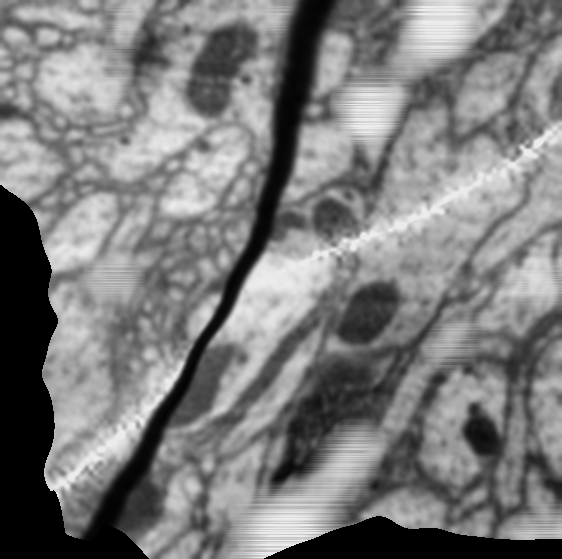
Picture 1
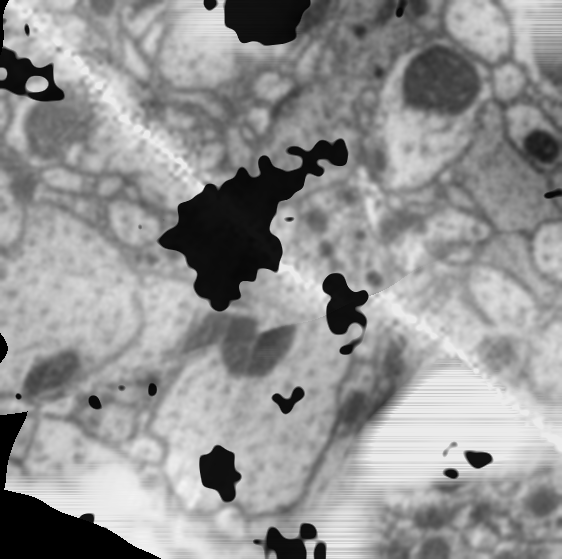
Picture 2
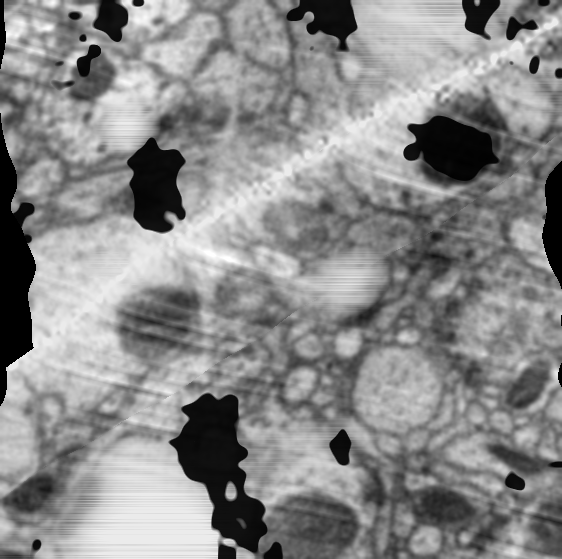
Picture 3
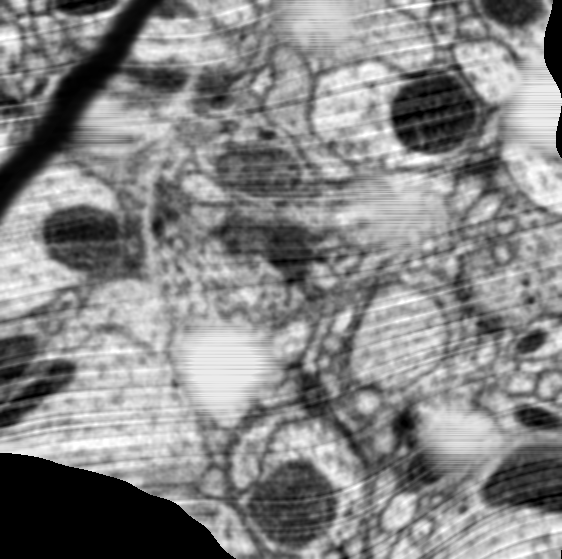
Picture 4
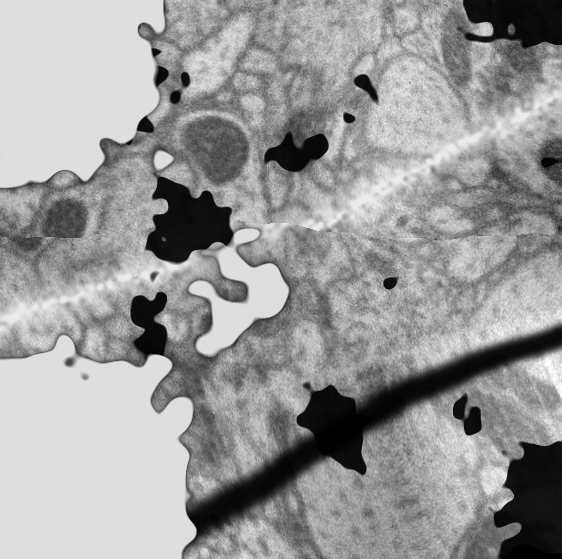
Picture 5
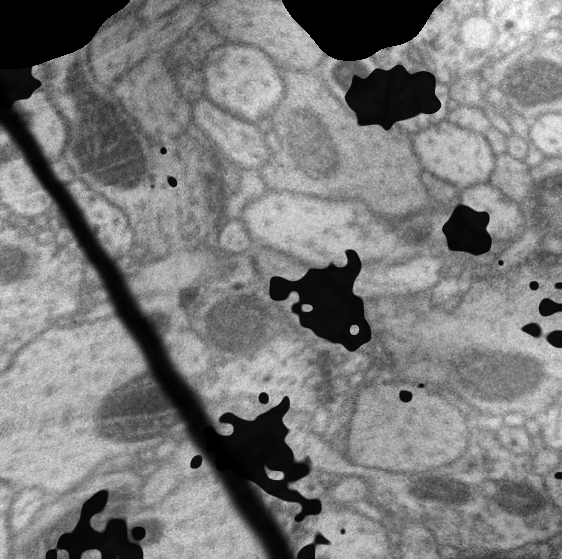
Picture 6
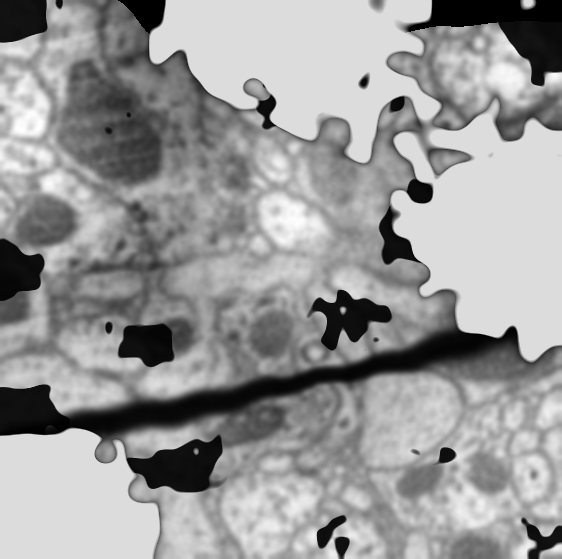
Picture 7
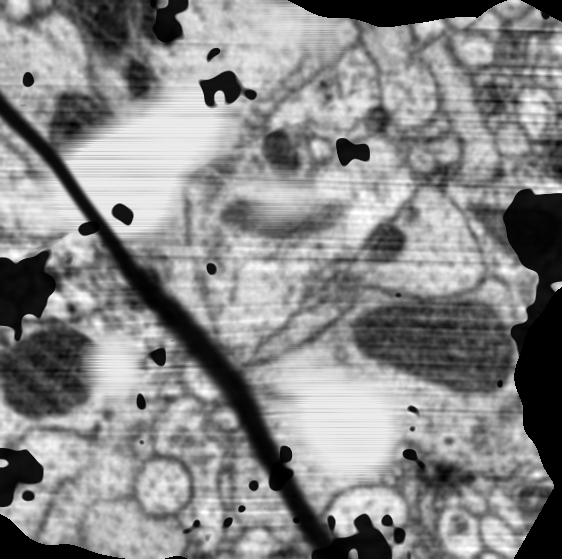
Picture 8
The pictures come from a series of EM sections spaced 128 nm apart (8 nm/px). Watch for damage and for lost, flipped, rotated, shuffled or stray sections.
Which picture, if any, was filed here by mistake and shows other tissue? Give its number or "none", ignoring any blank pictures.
1

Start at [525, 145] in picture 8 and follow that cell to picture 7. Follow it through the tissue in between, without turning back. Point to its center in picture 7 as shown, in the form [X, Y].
[416, 548]

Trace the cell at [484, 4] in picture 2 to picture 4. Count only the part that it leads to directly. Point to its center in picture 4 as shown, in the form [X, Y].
[494, 75]

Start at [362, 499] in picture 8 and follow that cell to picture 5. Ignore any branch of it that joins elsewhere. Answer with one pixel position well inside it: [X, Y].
[209, 67]

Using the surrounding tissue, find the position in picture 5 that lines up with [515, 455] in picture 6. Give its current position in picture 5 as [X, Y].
[415, 18]

